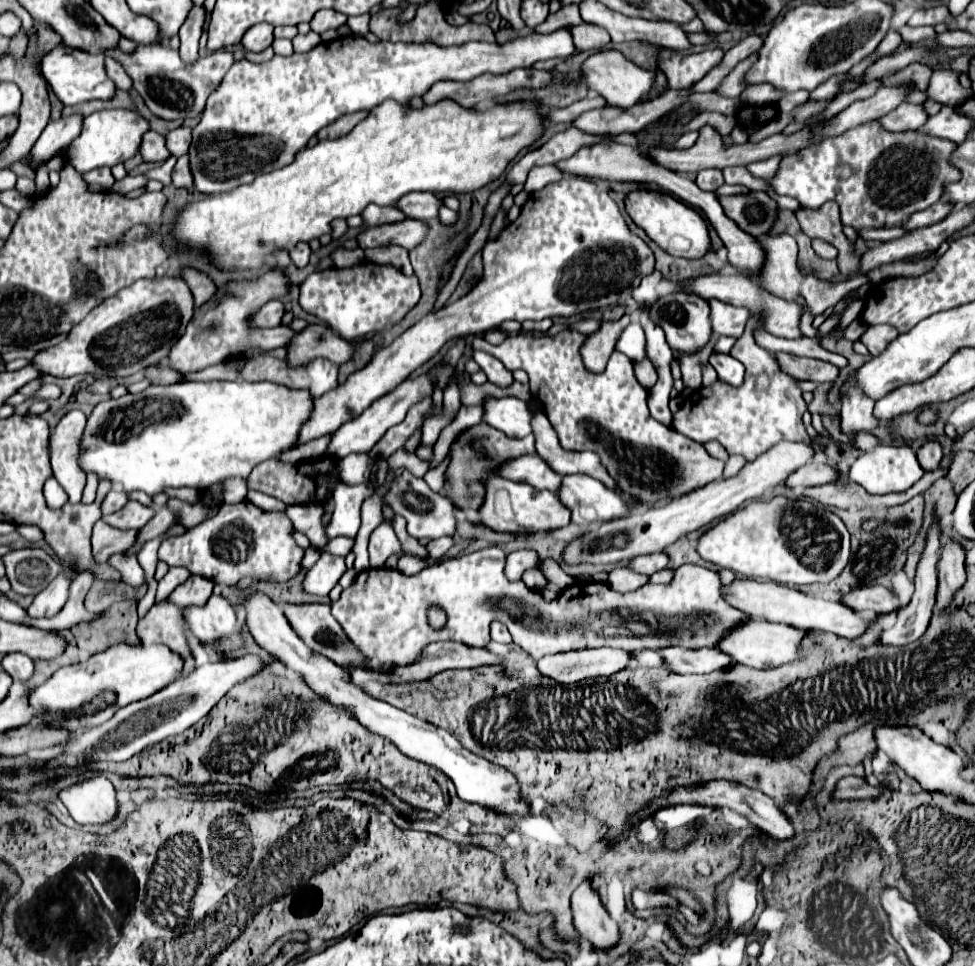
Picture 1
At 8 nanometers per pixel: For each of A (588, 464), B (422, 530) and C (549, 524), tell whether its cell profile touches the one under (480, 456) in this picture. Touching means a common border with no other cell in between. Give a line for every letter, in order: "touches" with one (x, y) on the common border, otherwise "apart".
A: touches (534, 444)
B: touches (449, 500)
C: touches (485, 491)

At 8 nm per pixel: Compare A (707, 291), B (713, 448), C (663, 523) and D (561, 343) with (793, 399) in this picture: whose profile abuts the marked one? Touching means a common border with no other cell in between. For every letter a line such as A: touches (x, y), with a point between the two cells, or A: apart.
A: touches (759, 314)
B: touches (720, 443)
C: touches (786, 440)
D: touches (687, 436)

